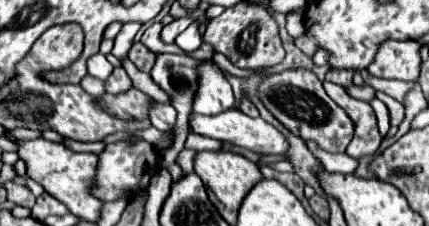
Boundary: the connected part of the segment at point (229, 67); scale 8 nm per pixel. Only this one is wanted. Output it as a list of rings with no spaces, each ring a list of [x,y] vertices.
[[[215,52],[212,58],[213,62],[219,66],[219,68],[228,72],[234,76],[247,78],[256,72],[260,72],[262,69],[253,70],[253,69],[240,69],[237,68],[226,56],[219,52]]]

